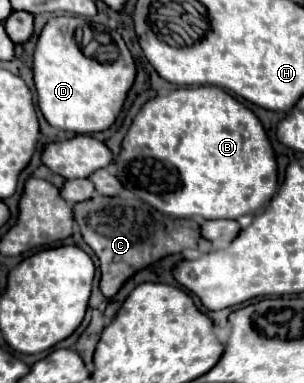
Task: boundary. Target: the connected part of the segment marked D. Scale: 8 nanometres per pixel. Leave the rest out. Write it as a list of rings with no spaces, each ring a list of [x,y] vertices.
[[[52,16],[38,36],[32,54],[38,108],[54,128],[74,134],[102,132],[114,124],[126,92],[134,82],[136,66],[124,40],[114,40],[114,60],[106,60],[106,64],[82,56],[78,44],[74,44],[74,28],[82,28],[82,20],[76,16]]]

